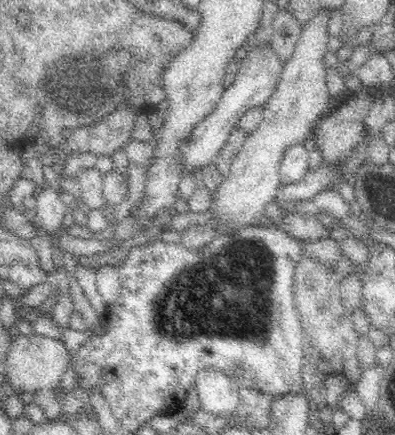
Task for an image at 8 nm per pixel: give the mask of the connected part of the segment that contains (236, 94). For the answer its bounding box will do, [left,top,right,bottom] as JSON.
[183,42,286,172]

